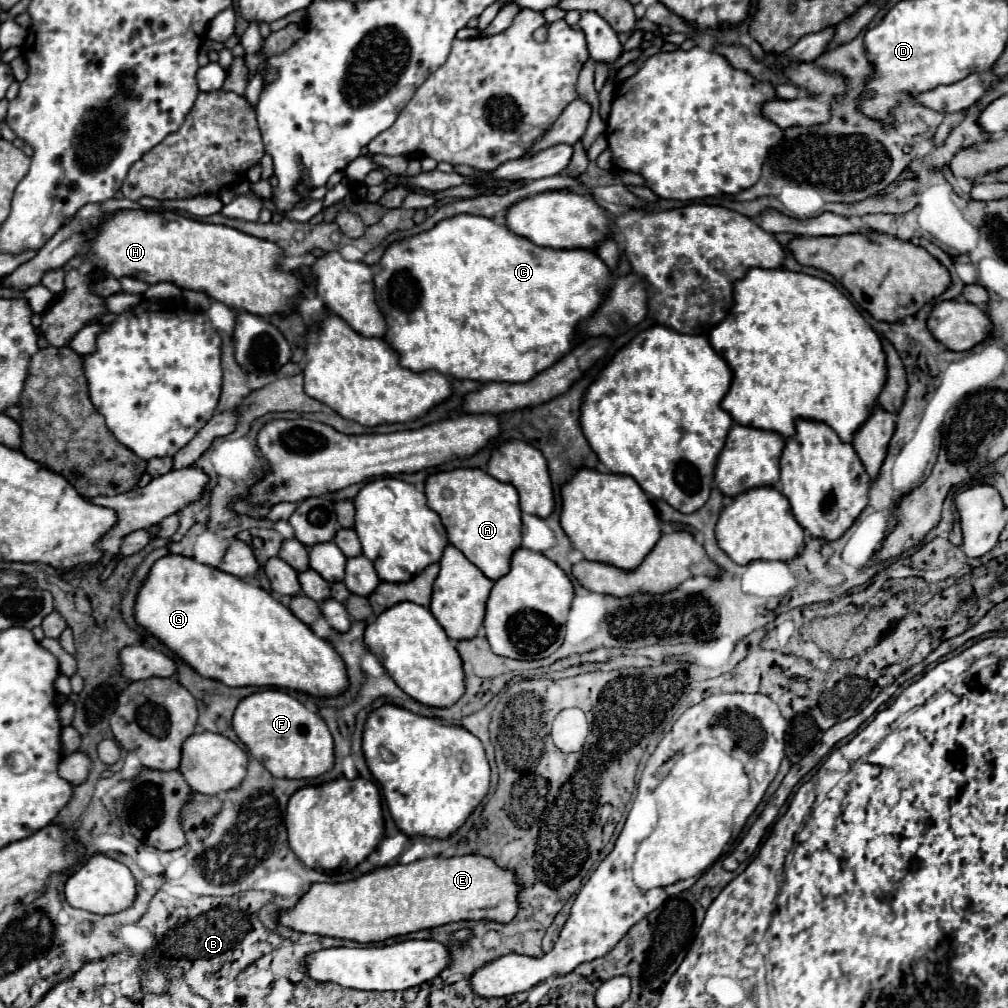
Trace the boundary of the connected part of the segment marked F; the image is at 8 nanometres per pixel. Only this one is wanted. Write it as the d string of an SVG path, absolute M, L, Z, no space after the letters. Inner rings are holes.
M262 690L242 698L236 706L232 728L272 776L316 778L334 766L334 740L326 722L282 690Z

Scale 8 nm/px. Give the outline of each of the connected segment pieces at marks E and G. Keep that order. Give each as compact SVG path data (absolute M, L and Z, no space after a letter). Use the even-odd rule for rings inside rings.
M454 856L454 858L424 858L410 862L408 866L394 864L382 866L368 874L362 874L348 882L316 882L310 890L290 908L278 914L278 924L316 936L334 936L346 938L356 942L380 942L392 936L402 936L408 932L436 928L448 922L460 920L496 920L496 922L510 922L518 912L518 884L514 884L514 876L510 872L502 872L494 864L494 860L484 856Z
M168 554L156 560L138 590L134 618L178 658L182 658L196 674L218 680L226 686L274 686L302 690L320 698L338 696L346 690L346 672L342 672L342 660L334 656L334 648L330 648L324 638L318 638L266 590L218 568L200 564L194 558Z

